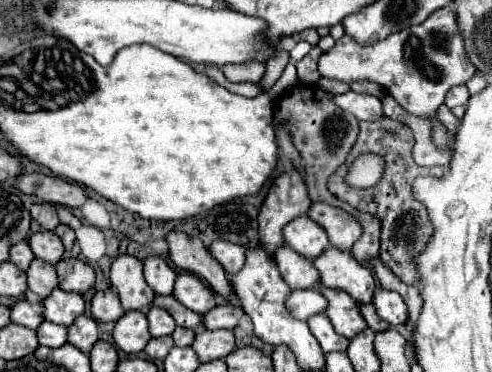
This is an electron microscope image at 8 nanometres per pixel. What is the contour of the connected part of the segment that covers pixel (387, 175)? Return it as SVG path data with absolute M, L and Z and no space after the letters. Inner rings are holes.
M386 116L374 120L374 122L360 122L360 136L358 136L358 142L354 144L352 152L350 152L350 158L346 160L346 164L350 166L360 154L378 154L384 158L384 172L382 172L382 178L376 186L372 188L354 188L354 186L348 186L344 182L346 178L346 172L348 172L348 166L340 166L340 170L336 172L336 176L332 176L328 180L328 190L352 204L352 208L360 210L360 212L368 212L372 216L376 216L380 220L380 226L382 226L382 232L380 232L380 260L384 264L390 266L390 270L406 284L410 286L416 286L418 284L418 278L416 278L416 268L412 264L412 256L418 254L426 240L430 238L432 234L432 224L428 222L428 214L426 214L426 208L414 200L412 196L412 180L416 176L424 176L424 174L430 174L430 176L442 176L444 174L444 168L442 166L418 166L414 160L412 160L412 146L414 146L414 134L412 130L398 122L398 120L390 120ZM386 130L392 130L394 136L388 136Z

